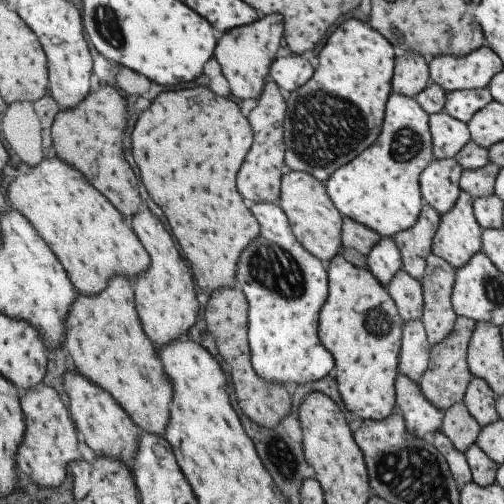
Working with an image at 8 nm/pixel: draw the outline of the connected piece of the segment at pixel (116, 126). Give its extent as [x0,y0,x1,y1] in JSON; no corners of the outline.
[51,86,140,219]

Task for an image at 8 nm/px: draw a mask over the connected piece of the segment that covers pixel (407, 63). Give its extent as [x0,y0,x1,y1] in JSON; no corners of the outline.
[391,54,430,97]

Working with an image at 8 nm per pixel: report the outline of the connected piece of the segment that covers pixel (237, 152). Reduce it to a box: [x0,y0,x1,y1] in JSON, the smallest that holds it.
[132,86,260,292]

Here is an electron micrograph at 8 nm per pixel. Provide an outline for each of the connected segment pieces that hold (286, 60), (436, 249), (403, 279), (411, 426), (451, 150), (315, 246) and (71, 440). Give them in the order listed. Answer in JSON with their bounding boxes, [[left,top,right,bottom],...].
[[270,55,312,95],[431,191,482,269],[386,268,423,322],[395,373,444,438],[429,110,471,158],[278,170,343,264],[16,385,82,488]]

